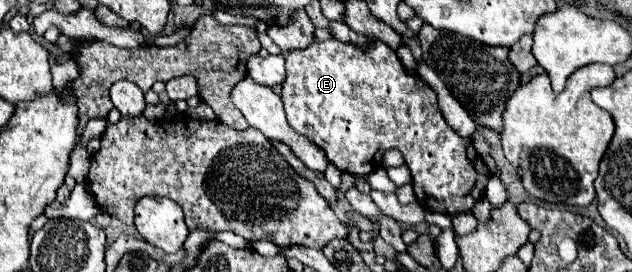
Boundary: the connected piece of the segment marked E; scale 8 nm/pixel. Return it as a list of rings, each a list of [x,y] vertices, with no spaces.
[[[330,38],[326,42],[314,42],[302,52],[290,52],[286,56],[282,104],[288,124],[318,144],[326,152],[328,160],[342,172],[366,176],[380,166],[380,158],[386,150],[398,148],[406,160],[406,166],[412,170],[412,186],[418,202],[432,212],[446,216],[470,212],[484,196],[486,182],[492,176],[476,154],[472,142],[460,138],[446,124],[436,104],[434,90],[424,84],[420,76],[410,74],[400,64],[396,52],[382,42],[372,42],[368,48],[360,48],[356,44],[344,44]]]

